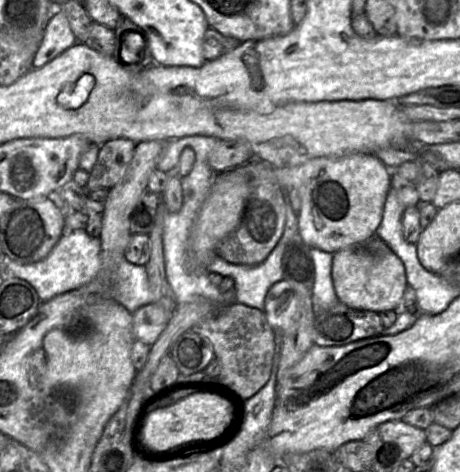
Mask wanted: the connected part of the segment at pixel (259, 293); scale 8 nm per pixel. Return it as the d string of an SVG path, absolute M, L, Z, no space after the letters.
M285 193L286 202L286 224L284 233L273 249L271 254L262 263L249 266L249 265L237 265L225 261L221 257L215 257L207 267L208 272L215 272L221 274L223 277L232 277L235 281L234 292L236 303L241 303L249 307L257 308L264 311L265 298L269 289L277 282L284 279L283 268L282 268L282 258L285 248L288 242L293 238L293 236L299 233L299 213L295 212L291 206L289 196Z

